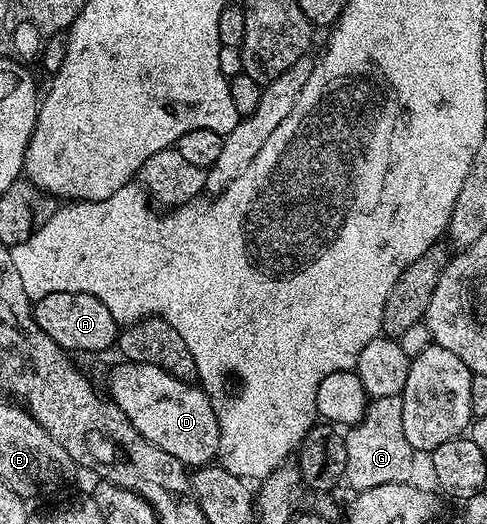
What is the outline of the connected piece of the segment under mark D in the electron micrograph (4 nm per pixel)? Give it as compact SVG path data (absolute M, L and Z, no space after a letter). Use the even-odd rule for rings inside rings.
M120 363L109 376L109 392L117 403L116 411L127 417L147 442L155 442L155 446L179 458L181 464L212 465L220 449L221 427L205 389L167 374L159 366Z

